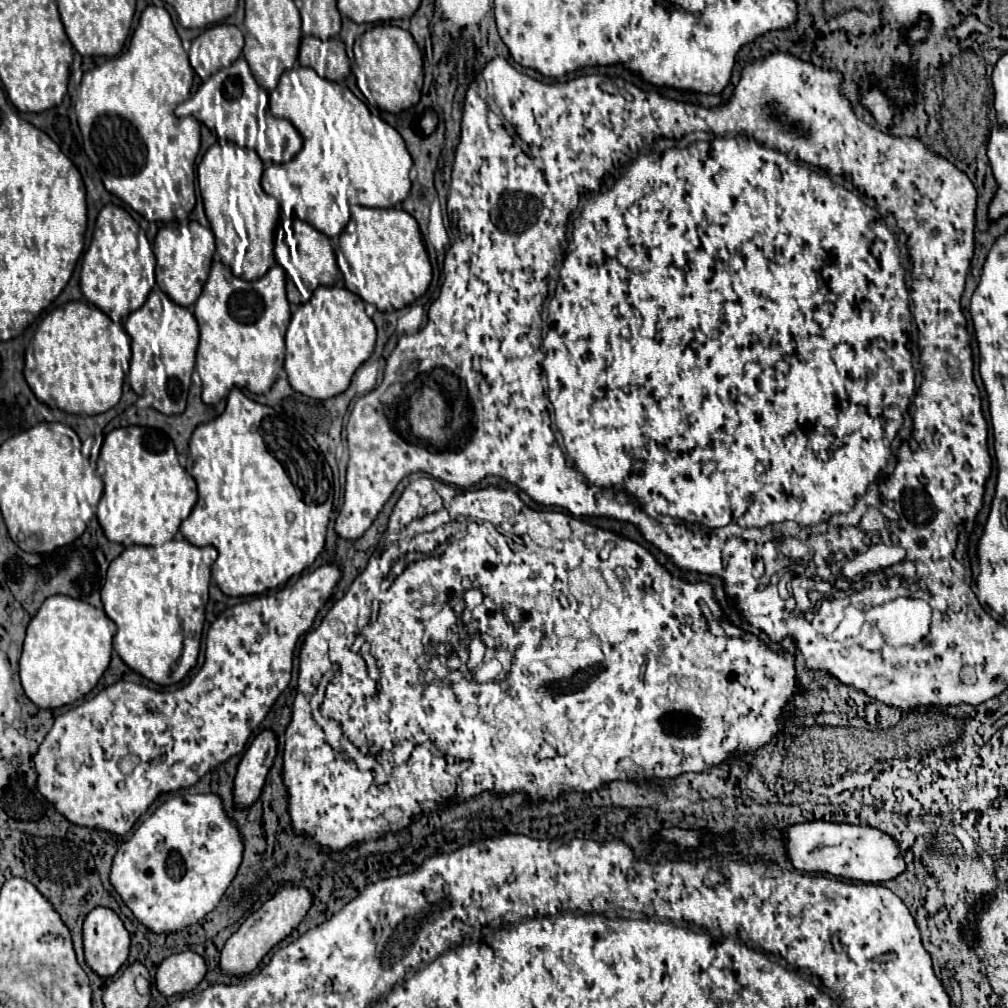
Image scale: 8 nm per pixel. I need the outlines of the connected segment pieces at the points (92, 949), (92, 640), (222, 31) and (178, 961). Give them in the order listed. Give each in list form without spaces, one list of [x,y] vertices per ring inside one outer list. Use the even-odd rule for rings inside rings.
[[[95,907],[83,923],[87,965],[101,977],[111,977],[127,961],[131,935],[109,907]]]
[[[67,595],[45,599],[27,627],[19,675],[25,695],[43,709],[71,705],[85,697],[103,677],[111,661],[111,641],[117,625],[93,605]]]
[[[215,25],[193,40],[188,58],[195,73],[208,79],[223,67],[229,67],[243,49],[243,33],[235,25]]]
[[[195,951],[169,955],[157,969],[157,989],[163,995],[179,995],[195,989],[205,977],[205,959]]]

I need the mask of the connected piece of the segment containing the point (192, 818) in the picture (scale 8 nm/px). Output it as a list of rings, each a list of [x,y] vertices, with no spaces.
[[[215,793],[203,795],[175,795],[161,803],[155,813],[145,819],[135,833],[121,843],[113,859],[111,883],[133,911],[133,915],[151,931],[167,933],[195,925],[209,911],[213,911],[231,885],[239,865],[243,861],[243,837],[237,823],[225,813],[223,801]]]

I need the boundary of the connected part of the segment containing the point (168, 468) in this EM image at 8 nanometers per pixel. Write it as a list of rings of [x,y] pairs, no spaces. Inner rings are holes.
[[[119,427],[103,441],[97,473],[105,483],[97,519],[109,541],[129,545],[163,545],[175,537],[181,521],[197,501],[197,487],[179,465],[171,439],[151,427]]]

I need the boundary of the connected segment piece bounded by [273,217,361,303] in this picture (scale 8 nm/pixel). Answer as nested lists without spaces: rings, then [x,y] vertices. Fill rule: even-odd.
[[[281,217],[277,223],[277,229],[275,229],[275,243],[273,245],[275,245],[277,263],[285,269],[287,285],[289,283],[295,285],[295,289],[301,293],[303,303],[307,303],[311,299],[313,291],[319,285],[335,285],[341,276],[345,287],[357,295],[357,283],[361,283],[361,281],[351,271],[351,265],[347,263],[347,259],[341,251],[341,241],[340,250],[335,250],[334,253],[333,247],[329,243],[329,237],[325,237],[321,231],[313,229],[305,221],[297,221],[297,217]]]

